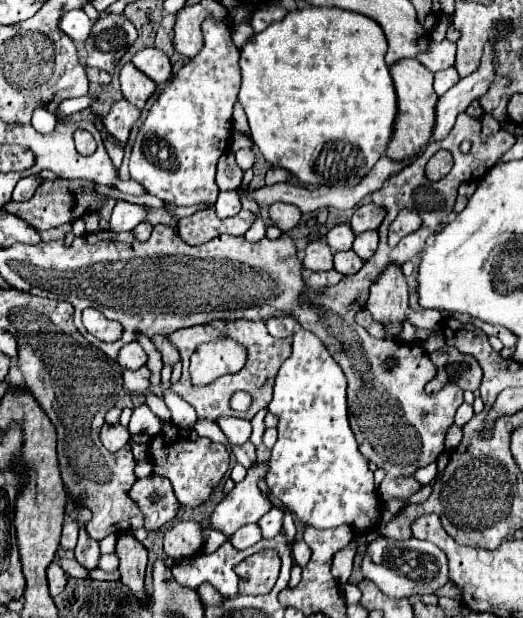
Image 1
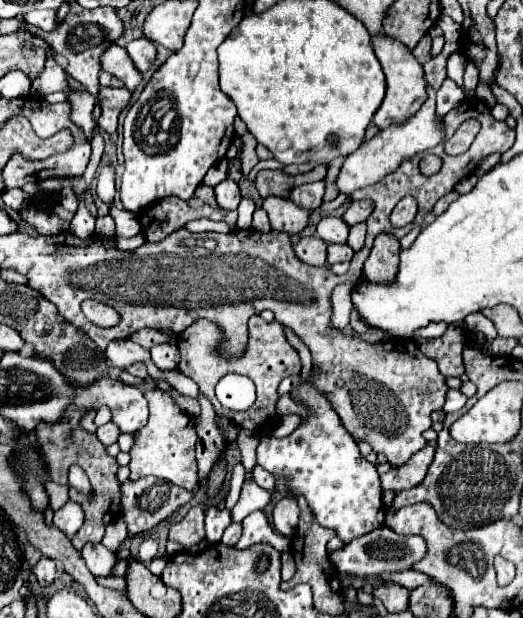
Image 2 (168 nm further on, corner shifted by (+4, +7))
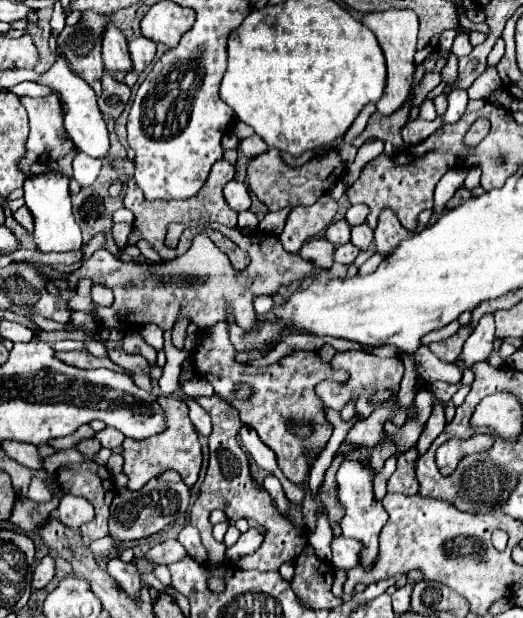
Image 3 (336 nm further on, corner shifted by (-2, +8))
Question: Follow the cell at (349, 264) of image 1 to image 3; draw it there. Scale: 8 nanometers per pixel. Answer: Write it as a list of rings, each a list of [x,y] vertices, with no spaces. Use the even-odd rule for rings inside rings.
[[[344,243],[344,245],[338,245],[338,247],[336,247],[336,251],[334,251],[334,261],[344,263],[344,265],[350,265],[350,263],[356,259],[356,255],[358,255],[356,245]]]

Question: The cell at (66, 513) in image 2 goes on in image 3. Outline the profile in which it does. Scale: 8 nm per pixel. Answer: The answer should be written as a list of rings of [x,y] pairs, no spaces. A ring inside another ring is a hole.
[[[62,495],[60,505],[56,509],[56,517],[66,527],[78,531],[84,523],[90,523],[94,517],[94,507],[76,495]]]

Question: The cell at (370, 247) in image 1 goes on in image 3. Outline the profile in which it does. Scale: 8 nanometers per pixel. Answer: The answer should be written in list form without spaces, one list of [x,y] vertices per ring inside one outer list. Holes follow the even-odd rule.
[[[362,223],[362,225],[358,225],[358,227],[352,227],[352,239],[350,239],[350,241],[352,241],[360,251],[366,251],[366,249],[370,247],[372,239],[374,239],[374,233],[372,233],[372,229],[368,227],[368,223]]]

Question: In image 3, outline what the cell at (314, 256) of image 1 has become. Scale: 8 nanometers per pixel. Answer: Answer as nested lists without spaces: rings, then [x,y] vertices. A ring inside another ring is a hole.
[[[310,239],[308,243],[302,245],[300,257],[314,263],[316,267],[330,269],[332,267],[332,255],[334,255],[334,245],[328,243],[328,239]]]

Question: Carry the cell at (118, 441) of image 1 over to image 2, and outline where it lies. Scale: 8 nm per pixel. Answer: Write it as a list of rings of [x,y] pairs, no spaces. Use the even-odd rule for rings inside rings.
[[[108,422],[108,424],[104,424],[104,426],[100,426],[100,428],[96,430],[96,436],[98,436],[98,440],[100,440],[104,446],[110,446],[110,444],[114,444],[114,442],[118,440],[120,430],[118,430],[118,426],[116,426],[114,422]]]

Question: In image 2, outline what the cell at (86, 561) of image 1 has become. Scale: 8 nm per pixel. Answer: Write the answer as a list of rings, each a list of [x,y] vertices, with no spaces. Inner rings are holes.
[[[86,544],[82,548],[82,558],[86,560],[86,566],[94,576],[112,576],[116,566],[116,554],[106,550],[102,544]]]

